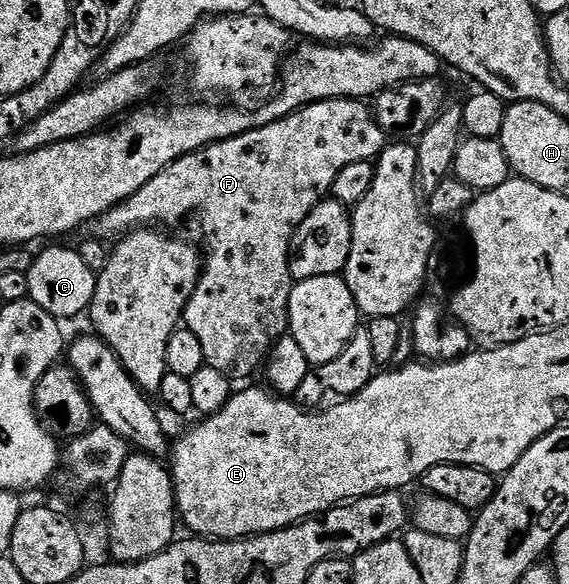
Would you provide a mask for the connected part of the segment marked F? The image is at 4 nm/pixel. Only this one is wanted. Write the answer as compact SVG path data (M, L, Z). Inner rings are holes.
M330 98L313 102L267 126L256 126L241 136L214 142L204 150L177 159L169 168L153 176L145 188L98 219L98 233L122 236L132 228L151 228L156 224L171 228L167 226L179 226L186 218L195 217L207 241L207 254L205 250L205 265L193 296L187 301L183 322L186 329L201 340L206 365L217 368L217 372L225 372L232 380L247 378L259 365L264 365L278 340L289 330L287 313L293 285L291 260L296 230L312 208L330 195L333 180L337 180L341 168L357 164L357 160L378 159L388 145L389 135L366 101Z

